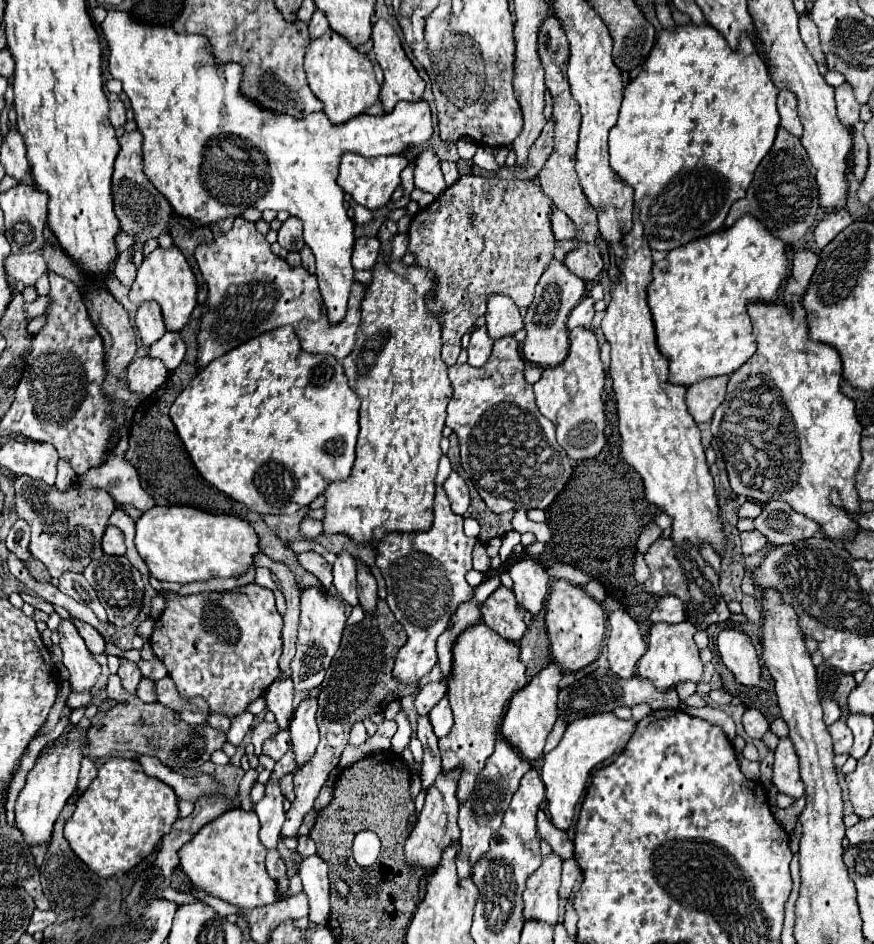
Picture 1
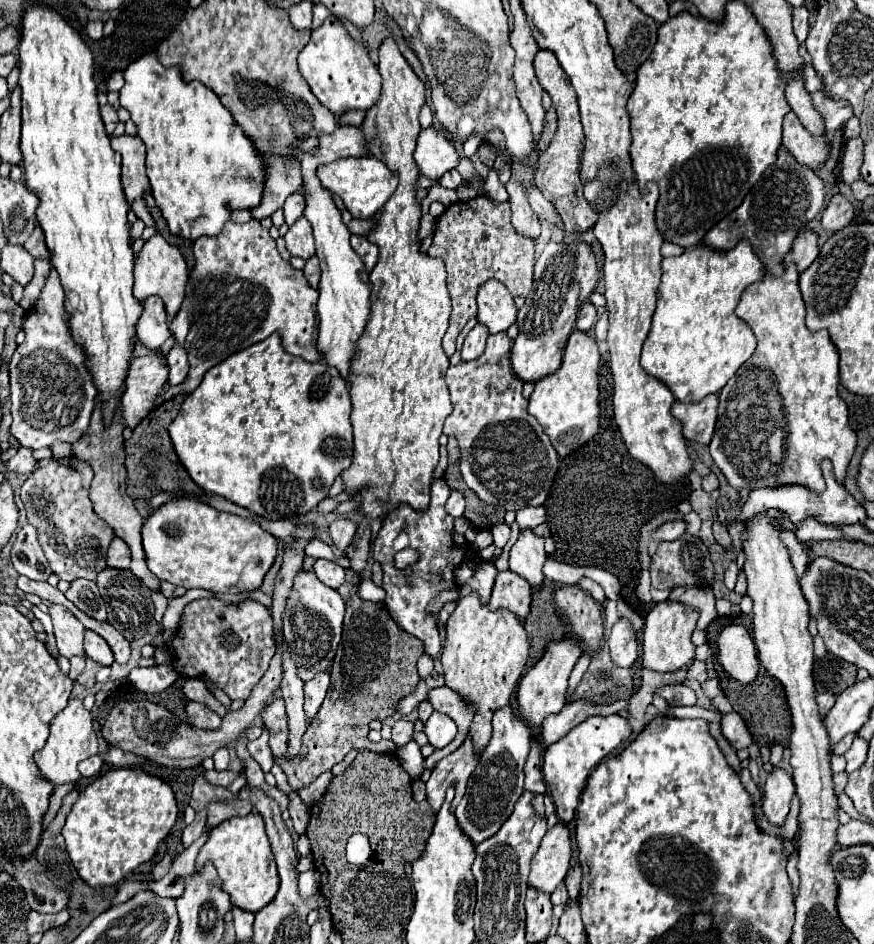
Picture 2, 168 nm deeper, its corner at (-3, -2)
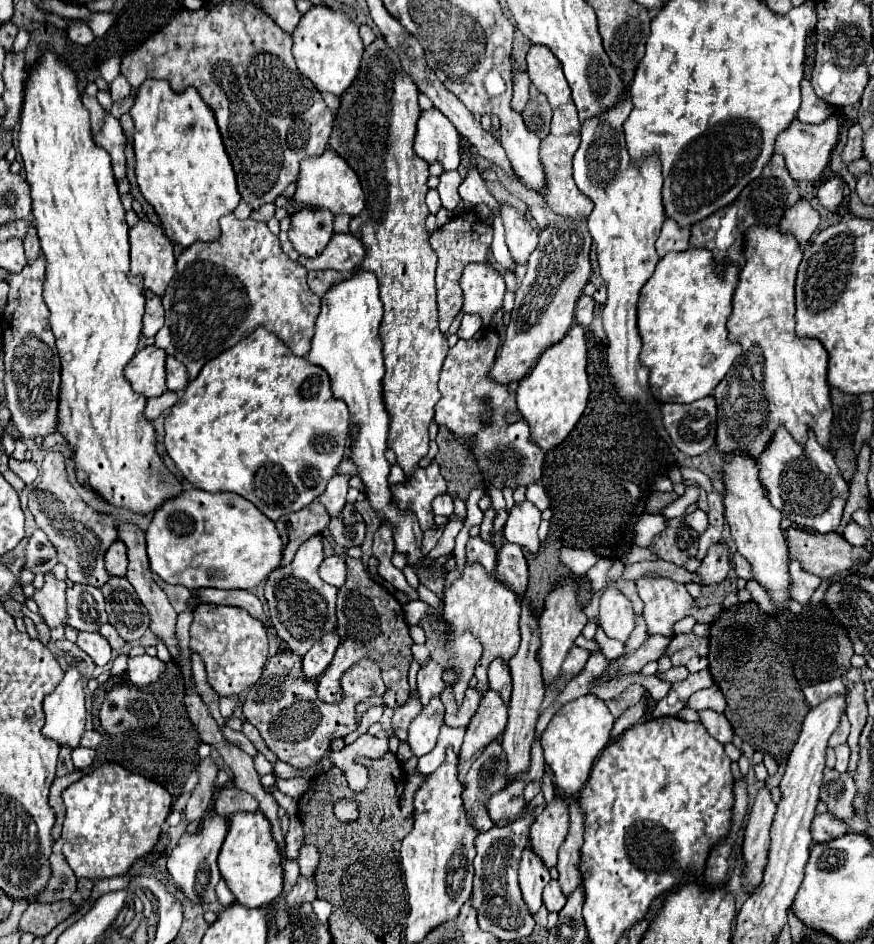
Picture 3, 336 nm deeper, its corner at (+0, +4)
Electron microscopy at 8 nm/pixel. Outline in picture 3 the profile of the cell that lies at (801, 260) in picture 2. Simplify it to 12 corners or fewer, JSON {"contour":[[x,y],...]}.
{"contour":[[802,197],[786,209],[778,227],[808,245],[820,221]]}

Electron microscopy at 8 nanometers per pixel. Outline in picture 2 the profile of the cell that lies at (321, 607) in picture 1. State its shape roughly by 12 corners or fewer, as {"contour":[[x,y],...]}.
{"contour":[[299,571],[283,633],[301,681],[327,671],[345,601]]}

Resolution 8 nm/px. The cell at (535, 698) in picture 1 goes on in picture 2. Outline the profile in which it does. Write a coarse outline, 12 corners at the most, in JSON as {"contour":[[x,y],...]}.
{"contour":[[573,639],[549,643],[521,679],[517,713],[533,731],[565,705],[581,657]]}

